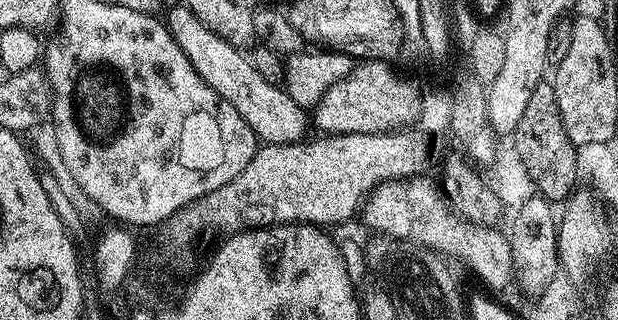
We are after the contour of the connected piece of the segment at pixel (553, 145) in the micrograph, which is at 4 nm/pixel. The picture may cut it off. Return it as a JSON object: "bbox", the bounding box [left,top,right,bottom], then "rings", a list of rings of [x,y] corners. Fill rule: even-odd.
{"bbox":[514,82,578,202],"rings":[[[541,82],[534,86],[534,94],[526,102],[526,111],[518,118],[514,133],[514,151],[524,156],[528,164],[526,174],[535,181],[535,191],[551,202],[564,202],[577,187],[578,179],[575,170],[576,145],[570,142],[566,126],[562,126],[562,114],[558,110],[558,94],[552,82]]]}

